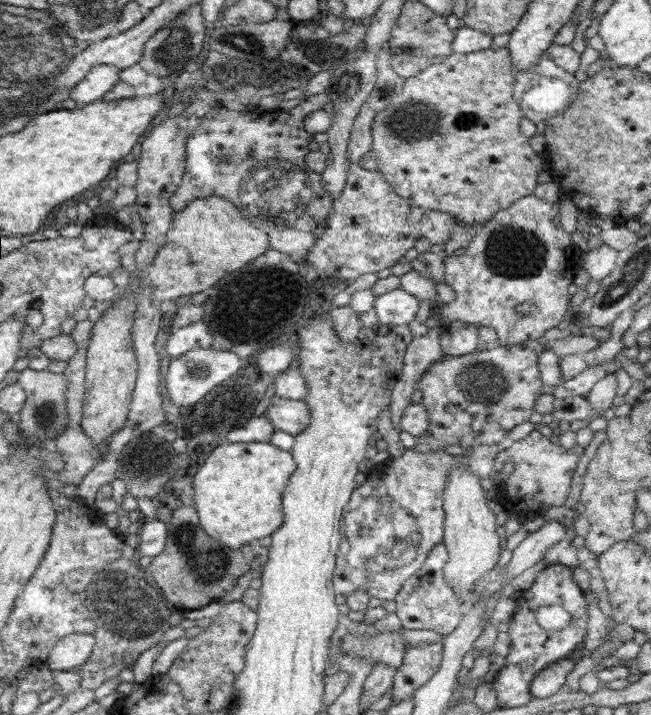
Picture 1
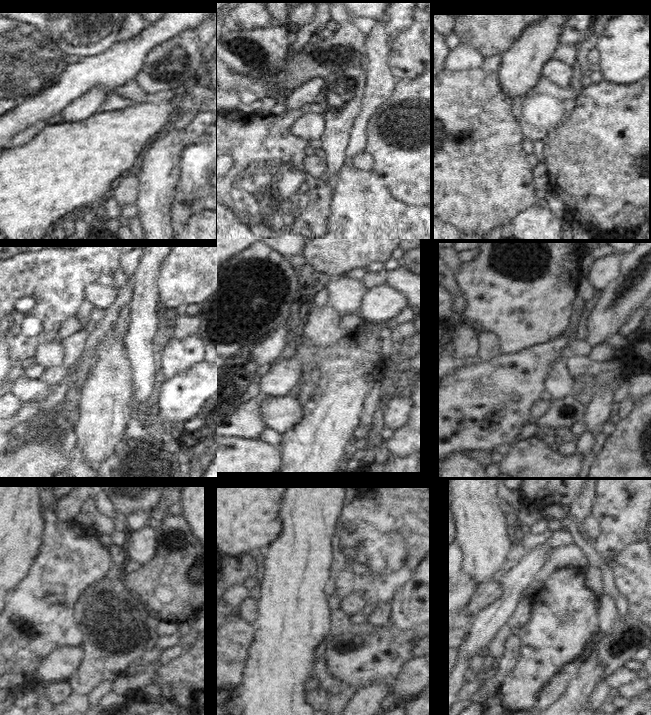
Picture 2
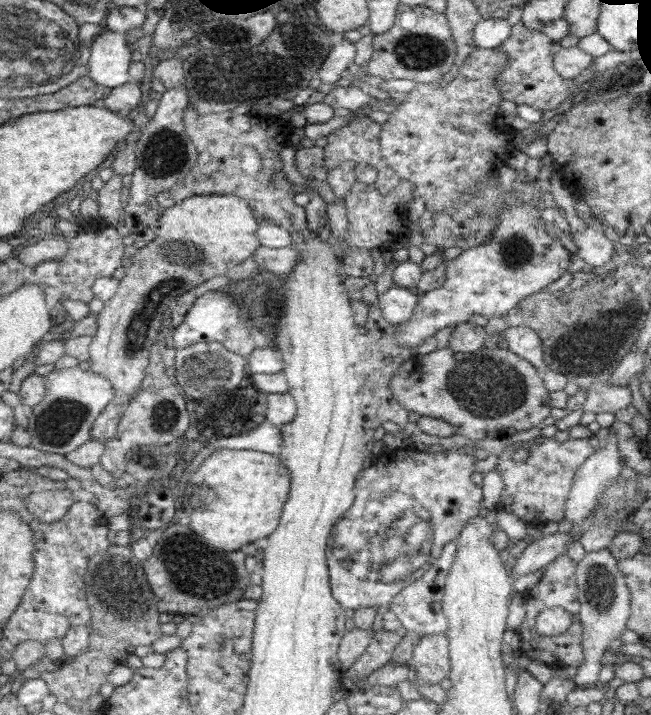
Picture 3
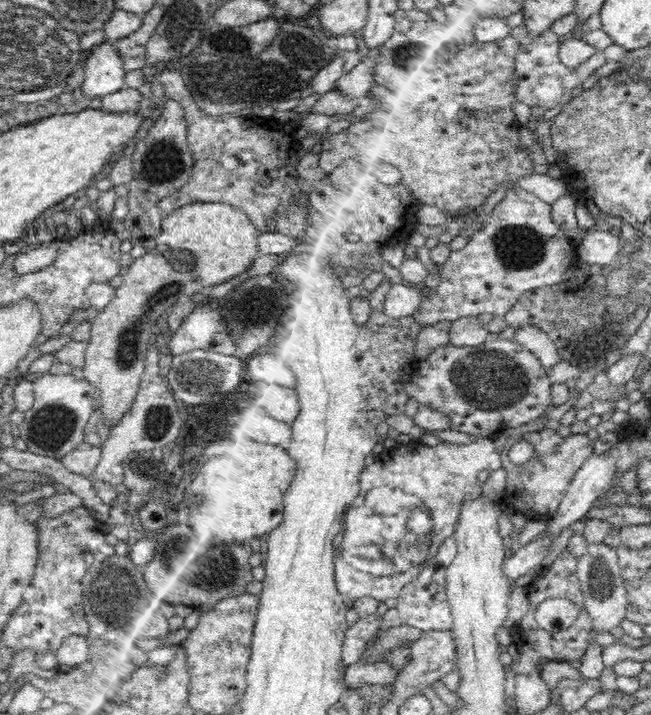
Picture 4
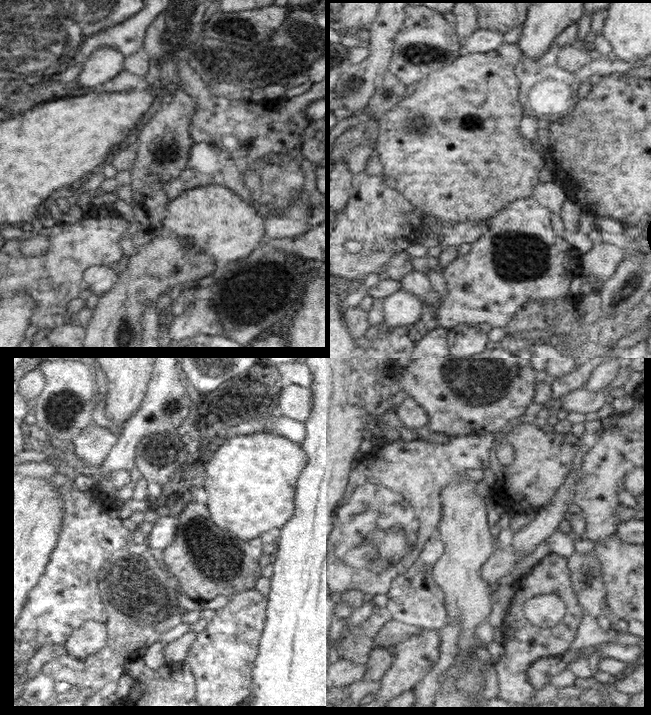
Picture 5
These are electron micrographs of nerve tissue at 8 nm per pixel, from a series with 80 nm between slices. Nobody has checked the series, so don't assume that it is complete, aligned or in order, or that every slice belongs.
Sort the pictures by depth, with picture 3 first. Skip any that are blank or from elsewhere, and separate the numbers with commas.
3, 4, 5, 1, 2

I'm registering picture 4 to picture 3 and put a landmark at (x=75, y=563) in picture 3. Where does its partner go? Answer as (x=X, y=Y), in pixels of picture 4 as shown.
(x=72, y=569)

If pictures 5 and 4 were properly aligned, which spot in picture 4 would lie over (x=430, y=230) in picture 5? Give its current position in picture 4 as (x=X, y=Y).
(x=429, y=222)

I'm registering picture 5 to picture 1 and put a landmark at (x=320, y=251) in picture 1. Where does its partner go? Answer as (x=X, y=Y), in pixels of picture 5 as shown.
(x=319, y=240)

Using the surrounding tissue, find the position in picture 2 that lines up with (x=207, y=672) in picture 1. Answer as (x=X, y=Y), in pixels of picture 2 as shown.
(x=194, y=682)

